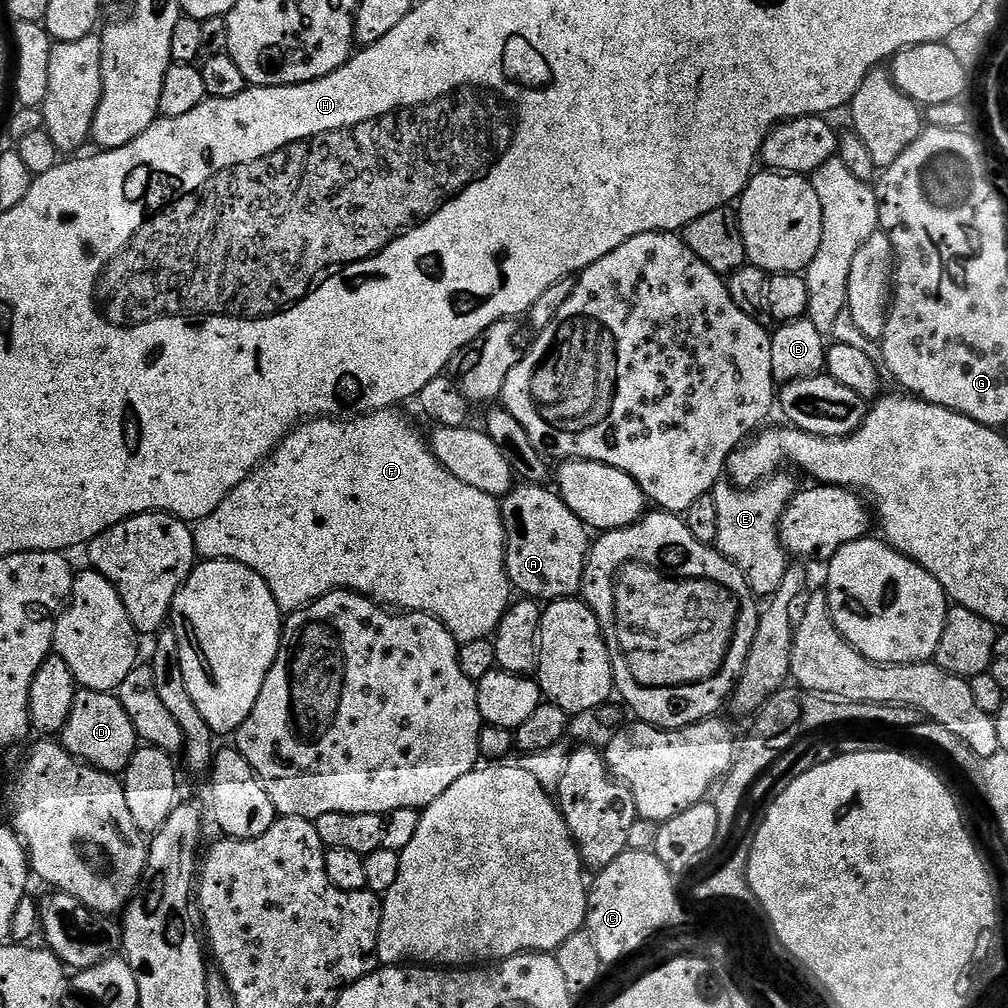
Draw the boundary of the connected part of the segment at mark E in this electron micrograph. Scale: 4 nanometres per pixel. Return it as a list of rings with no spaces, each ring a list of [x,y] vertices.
[[[777,474],[754,488],[738,488],[731,483],[721,482],[710,493],[718,506],[718,538],[714,547],[731,564],[738,566],[753,596],[757,598],[775,596],[790,567],[790,557],[780,544],[780,519],[796,495],[798,485],[784,475]]]

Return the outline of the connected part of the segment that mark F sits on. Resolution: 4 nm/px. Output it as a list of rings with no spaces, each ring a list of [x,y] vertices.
[[[389,410],[386,412],[370,412],[367,414],[357,415],[355,418],[309,418],[296,425],[278,447],[276,451],[248,477],[247,480],[241,482],[238,487],[231,492],[225,500],[218,506],[218,510],[214,510],[214,514],[210,514],[205,520],[199,521],[195,525],[194,535],[196,537],[196,554],[197,557],[206,560],[233,560],[234,562],[242,562],[246,566],[250,566],[250,570],[254,570],[258,574],[262,574],[262,578],[266,582],[266,586],[270,586],[270,594],[274,594],[274,602],[278,602],[281,613],[291,614],[304,607],[305,604],[312,604],[318,598],[322,598],[331,592],[347,590],[350,592],[360,592],[384,606],[391,606],[396,610],[404,612],[421,612],[427,616],[432,616],[438,622],[442,622],[446,626],[446,630],[450,630],[450,634],[455,638],[457,644],[465,644],[466,642],[478,642],[479,640],[487,640],[495,633],[496,627],[500,624],[500,619],[504,613],[508,611],[508,605],[514,596],[514,589],[511,582],[508,581],[508,574],[504,570],[504,519],[500,513],[501,501],[497,497],[490,494],[482,494],[482,490],[474,490],[474,486],[466,486],[466,482],[461,482],[459,478],[454,478],[454,474],[450,474],[450,470],[446,470],[446,466],[442,466],[442,462],[438,462],[438,458],[432,453],[429,441],[420,437],[420,432],[407,420],[404,416],[399,416],[399,411]]]

